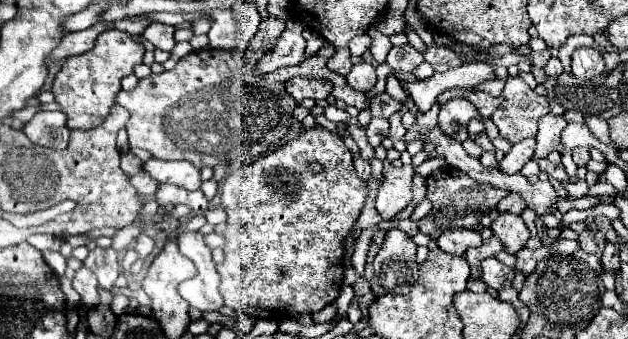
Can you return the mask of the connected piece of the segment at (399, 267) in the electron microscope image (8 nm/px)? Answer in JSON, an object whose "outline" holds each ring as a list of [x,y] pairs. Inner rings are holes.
{"outline":[[[398,229],[386,231],[382,249],[374,257],[372,265],[374,277],[370,279],[370,285],[376,297],[388,293],[406,295],[410,291],[410,285],[418,279],[414,241]]]}

